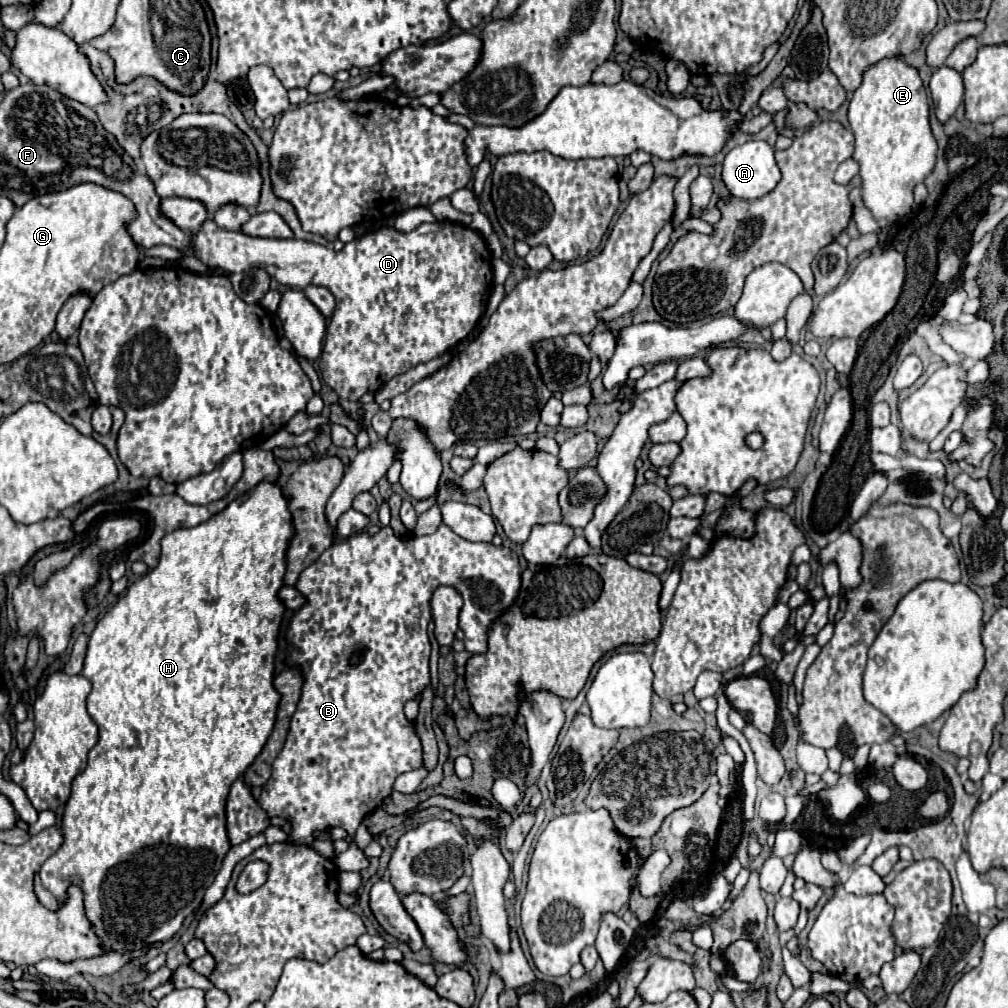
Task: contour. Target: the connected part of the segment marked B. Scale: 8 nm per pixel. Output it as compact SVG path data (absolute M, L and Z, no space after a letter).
M441 524L433 534L421 536L421 538L415 538L415 536L397 538L391 528L381 528L379 534L375 534L375 536L369 536L367 532L359 532L341 542L335 542L327 552L321 554L321 558L315 564L311 564L307 570L303 570L295 588L299 588L299 592L307 598L307 604L295 612L289 632L287 632L289 650L291 650L289 662L303 672L303 680L305 680L303 694L297 704L297 712L291 718L287 742L285 742L281 754L275 758L273 774L271 774L269 782L263 786L263 792L259 796L259 804L261 804L261 808L265 808L265 812L269 816L281 816L281 818L289 818L293 822L293 830L289 834L291 842L311 844L313 830L323 830L323 828L333 828L333 826L343 826L349 834L353 834L357 830L357 826L361 824L361 820L365 818L365 814L369 814L371 810L381 806L381 802L393 792L393 782L399 774L423 768L421 740L417 736L415 724L411 720L407 720L407 716L403 714L403 706L405 706L405 700L415 698L429 684L429 652L431 652L431 648L427 648L427 616L431 616L431 596L437 590L437 584L455 586L457 592L463 596L465 604L461 610L461 630L465 632L465 640L463 640L465 650L469 654L483 654L483 652L487 652L487 632L489 632L491 624L495 624L495 620L499 616L503 616L503 612L507 608L511 608L511 604L515 602L515 596L519 596L519 584L521 584L519 576L521 576L519 558L511 548L463 540L445 524Z

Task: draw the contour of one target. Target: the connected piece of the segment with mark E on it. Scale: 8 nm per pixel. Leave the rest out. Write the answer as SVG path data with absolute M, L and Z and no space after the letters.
M891 56L871 64L871 68L863 72L861 86L853 92L849 102L849 124L855 134L853 158L861 166L859 176L863 180L861 192L865 206L873 212L875 220L897 222L899 218L909 216L913 210L913 186L931 174L937 154L937 142L929 128L929 100L919 70L909 66L901 56Z

